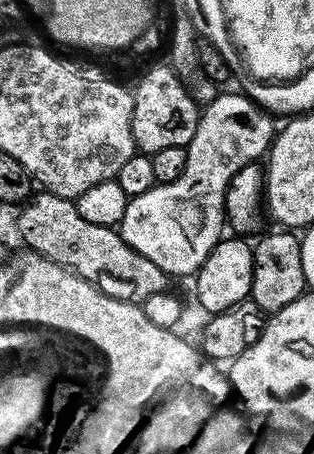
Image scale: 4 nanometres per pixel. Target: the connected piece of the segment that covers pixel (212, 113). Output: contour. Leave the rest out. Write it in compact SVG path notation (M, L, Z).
M229 92L218 94L209 104L200 109L195 126L195 134L189 147L184 149L185 165L174 180L158 182L151 190L132 197L126 206L126 212L119 225L119 233L127 246L133 247L139 254L155 262L169 278L175 276L192 277L203 266L207 254L221 239L226 231L225 192L232 178L248 164L254 163L260 154L268 153L273 143L275 127L274 117L260 104L244 94Z

